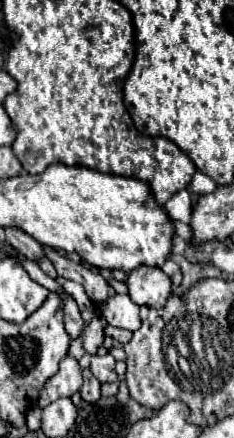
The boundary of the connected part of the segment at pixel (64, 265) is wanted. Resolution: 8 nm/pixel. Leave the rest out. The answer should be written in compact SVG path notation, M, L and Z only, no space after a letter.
M46 247L44 251L46 251L46 257L54 263L58 275L64 277L64 279L70 279L70 281L74 281L78 285L82 285L84 291L86 291L86 295L90 297L90 301L94 305L100 305L102 301L106 301L106 299L110 299L110 297L116 295L116 291L112 289L110 281L102 273L96 273L96 271L84 267L82 263L72 263L68 257L58 255L50 247Z

